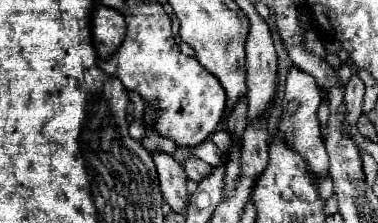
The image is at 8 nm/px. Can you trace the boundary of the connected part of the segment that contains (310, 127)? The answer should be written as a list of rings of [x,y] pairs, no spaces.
[[[292,67],[288,77],[286,77],[286,87],[284,87],[284,97],[282,97],[282,121],[280,121],[280,133],[286,137],[286,143],[290,147],[294,147],[308,163],[310,171],[316,173],[320,179],[324,179],[328,175],[328,155],[324,149],[324,141],[322,141],[322,133],[320,133],[320,125],[318,125],[318,105],[322,103],[320,99],[320,91],[318,91],[318,83],[314,81],[312,75],[304,73],[298,67]]]

